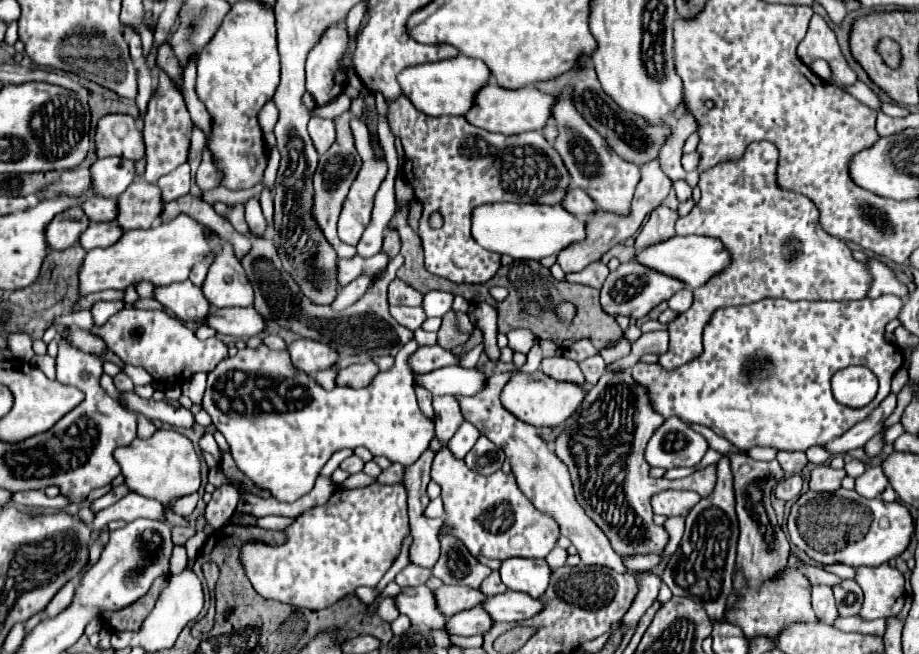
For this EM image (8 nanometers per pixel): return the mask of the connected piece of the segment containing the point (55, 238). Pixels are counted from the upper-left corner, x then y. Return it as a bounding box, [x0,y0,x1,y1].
[46,206,90,250]

